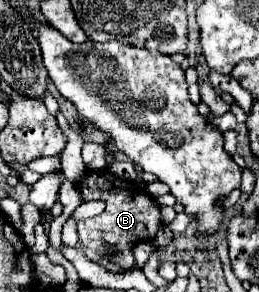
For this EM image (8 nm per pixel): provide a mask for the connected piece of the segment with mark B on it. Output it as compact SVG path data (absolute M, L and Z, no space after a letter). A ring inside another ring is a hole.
M88 170L86 178L80 182L80 192L82 192L82 202L88 200L104 200L106 210L93 218L78 222L78 236L80 242L88 248L96 248L106 256L106 244L114 246L112 262L120 270L130 270L134 266L134 256L132 256L132 244L140 240L152 240L162 226L160 220L160 208L154 202L154 198L138 184L120 180L112 176L108 170Z

